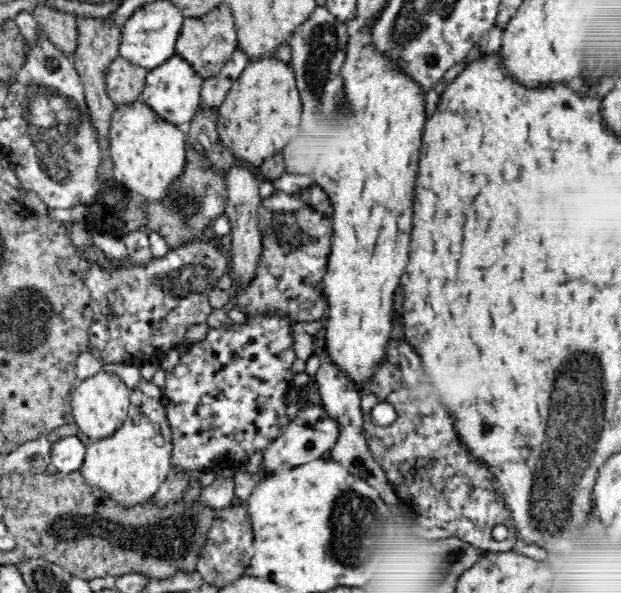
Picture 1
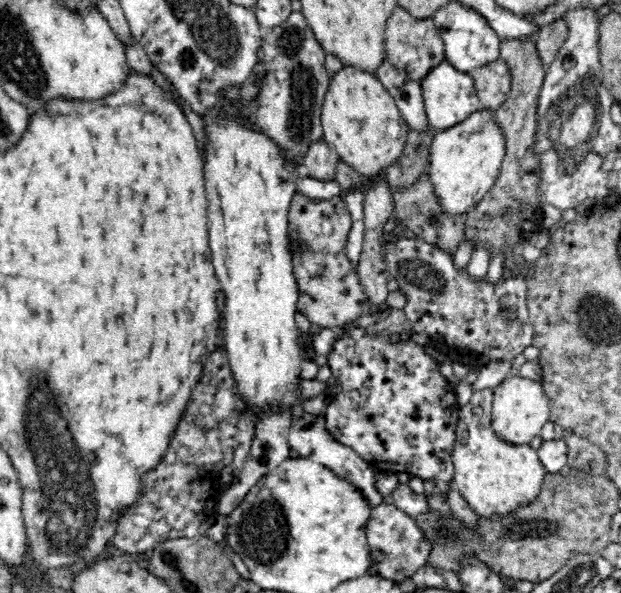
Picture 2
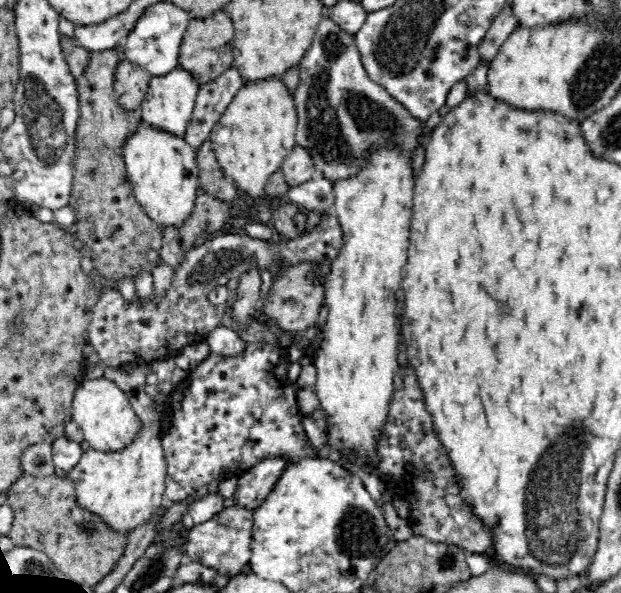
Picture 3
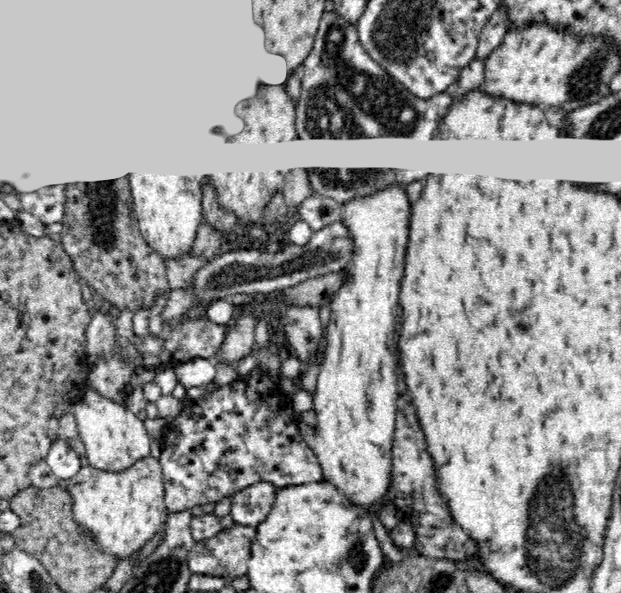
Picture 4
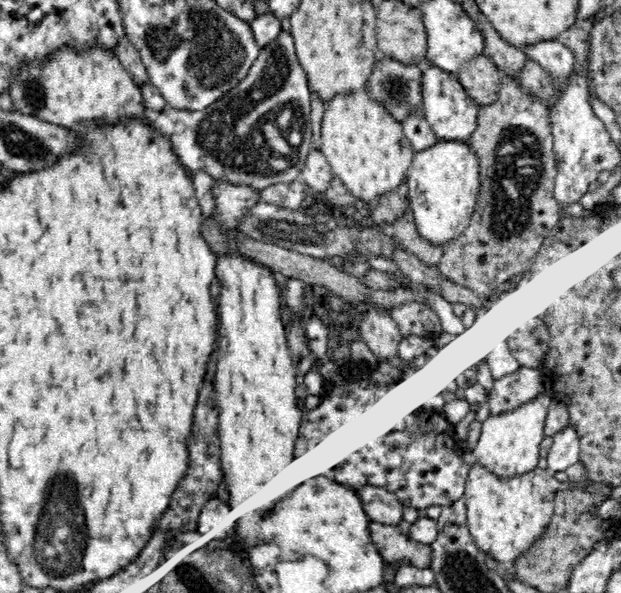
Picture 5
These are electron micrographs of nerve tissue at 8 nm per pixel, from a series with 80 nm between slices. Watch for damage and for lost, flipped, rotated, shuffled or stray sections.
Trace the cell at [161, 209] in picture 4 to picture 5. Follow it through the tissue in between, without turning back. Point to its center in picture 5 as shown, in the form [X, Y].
[443, 180]

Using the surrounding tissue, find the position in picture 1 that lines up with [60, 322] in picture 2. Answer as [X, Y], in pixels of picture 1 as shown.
[560, 322]

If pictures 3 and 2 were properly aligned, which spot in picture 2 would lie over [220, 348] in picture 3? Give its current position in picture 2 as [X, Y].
[400, 348]

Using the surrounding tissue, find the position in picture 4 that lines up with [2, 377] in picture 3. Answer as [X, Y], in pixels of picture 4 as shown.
[2, 389]

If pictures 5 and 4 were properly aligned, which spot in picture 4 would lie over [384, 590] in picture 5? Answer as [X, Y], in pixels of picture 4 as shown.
[244, 592]

